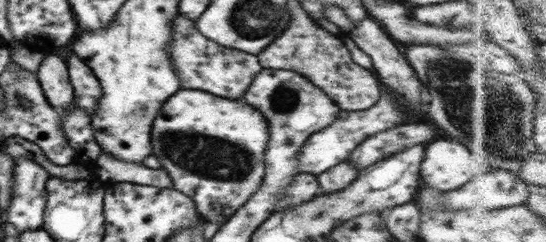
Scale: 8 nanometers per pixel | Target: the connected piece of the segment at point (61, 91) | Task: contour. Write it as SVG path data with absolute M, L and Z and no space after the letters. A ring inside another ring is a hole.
M53 50L49 54L51 56L43 59L35 74L41 82L48 103L56 110L57 108L69 108L69 102L73 102L75 96L73 86L69 82L68 66L65 59L55 55Z

